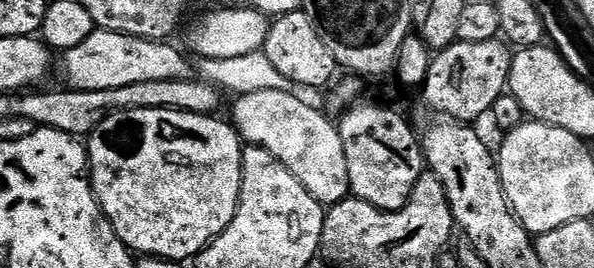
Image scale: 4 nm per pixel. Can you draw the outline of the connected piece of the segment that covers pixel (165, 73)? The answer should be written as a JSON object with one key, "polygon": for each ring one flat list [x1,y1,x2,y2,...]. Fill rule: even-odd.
{"polygon":[[95,29,88,40,65,51,62,74,72,90,115,90,128,84,148,84,148,80,188,80,194,78,196,66,169,41,153,42,140,36,128,36,111,30]]}

